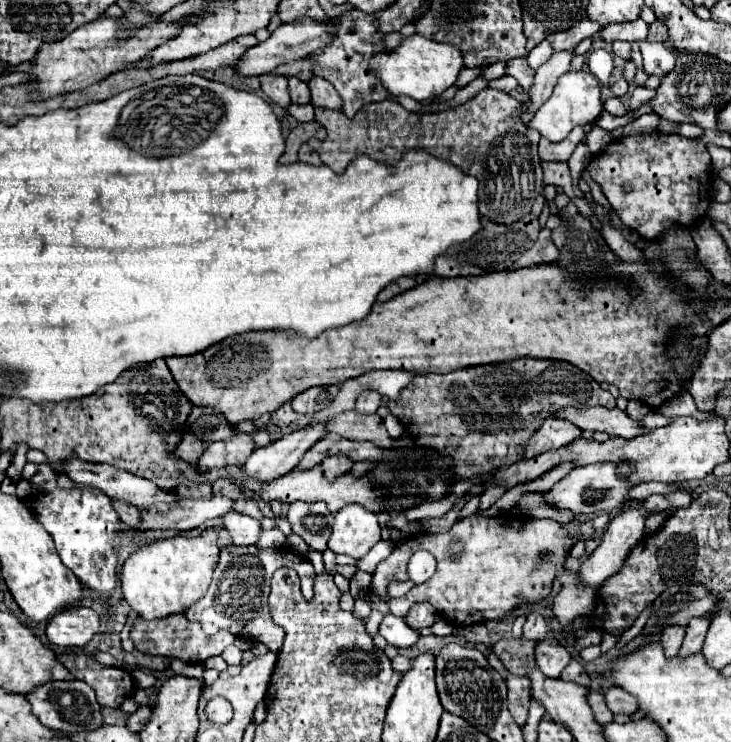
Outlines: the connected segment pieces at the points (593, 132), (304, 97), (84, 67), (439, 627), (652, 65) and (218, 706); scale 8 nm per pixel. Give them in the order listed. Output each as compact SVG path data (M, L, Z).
M592 127L586 137L584 137L584 143L588 145L588 149L592 151L592 155L600 153L608 143L612 143L612 135L600 127Z
M290 77L290 97L294 103L310 103L310 91L308 85L304 81L300 81L298 77Z
M102 15L94 21L78 27L68 37L56 41L56 43L46 43L38 51L38 55L34 59L34 69L32 69L32 75L38 81L40 95L52 97L52 95L68 93L68 91L86 89L88 85L106 79L108 75L124 69L126 65L132 65L132 63L144 59L144 55L148 55L154 47L166 43L182 29L180 21L172 21L172 23L156 21L156 23L132 29L130 35L126 39L122 39L120 37L120 33L124 31L122 23L124 23L122 17L116 19L116 17Z
M444 618L439 619L431 627L431 631L434 635L445 637L453 632L453 625Z
M638 41L638 45L644 57L644 71L648 75L664 77L674 67L674 53L670 53L662 43Z
M214 697L206 705L206 717L214 723L228 723L232 719L232 705L222 697Z

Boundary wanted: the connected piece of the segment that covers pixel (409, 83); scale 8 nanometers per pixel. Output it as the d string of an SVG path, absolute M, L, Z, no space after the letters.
M422 35L404 37L400 41L400 45L392 51L388 51L388 49L378 51L376 55L372 55L368 65L370 65L370 71L380 79L382 87L392 97L408 95L416 101L426 101L432 95L434 97L440 95L444 89L448 89L450 85L456 83L456 77L458 77L460 69L464 67L462 53L458 47L438 43L438 41L430 41Z

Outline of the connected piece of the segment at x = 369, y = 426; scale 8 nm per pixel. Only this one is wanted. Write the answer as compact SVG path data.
M344 411L342 415L326 421L326 431L354 441L372 441L378 447L392 447L392 437L376 413L360 415L358 411Z

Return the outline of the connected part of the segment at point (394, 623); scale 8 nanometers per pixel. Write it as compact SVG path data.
M386 613L382 623L380 623L380 631L378 631L390 645L394 647L410 647L418 641L418 631L410 629L402 617L396 617L392 613Z

